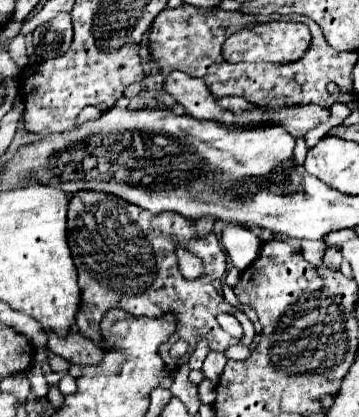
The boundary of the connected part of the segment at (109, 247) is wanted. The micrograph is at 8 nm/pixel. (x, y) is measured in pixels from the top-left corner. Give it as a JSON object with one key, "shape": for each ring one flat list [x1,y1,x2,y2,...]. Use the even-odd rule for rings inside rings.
{"shape":[[82,191,82,195,72,195,70,205,68,205,68,243,72,249,72,257,74,257,74,265,78,269,78,285,82,291,82,305,80,311,76,315,76,325,78,331,88,337,90,341,94,341,98,347,106,347,102,331,100,331,100,321,106,315,108,309,124,309,126,313,132,315,144,315,144,317,162,317,166,313,172,313,176,317,176,329,174,335,168,337,166,345,172,345,178,339,188,341,192,347,198,343,198,339,208,337,210,339,210,351,226,351,232,345,250,345,254,335,252,335,252,327,250,321,246,321,246,315,240,313,236,307,228,305,224,301,222,295,218,295,218,291,212,287,214,279,220,279,226,273,226,255,220,249,218,237,214,233,202,235,198,237,194,221,182,217,180,213,160,213,160,215,152,215,146,209,134,207,132,203,126,203,114,195,106,195,106,193,94,193,94,191],[172,243,184,243,184,247,194,253,196,257,202,259,204,263,204,275,198,279,186,279,180,269,178,269,178,261,176,261,176,245],[218,313,230,313,234,315,240,325,244,327,244,335,242,337,232,337,226,331,222,331,222,327,216,321]]}

